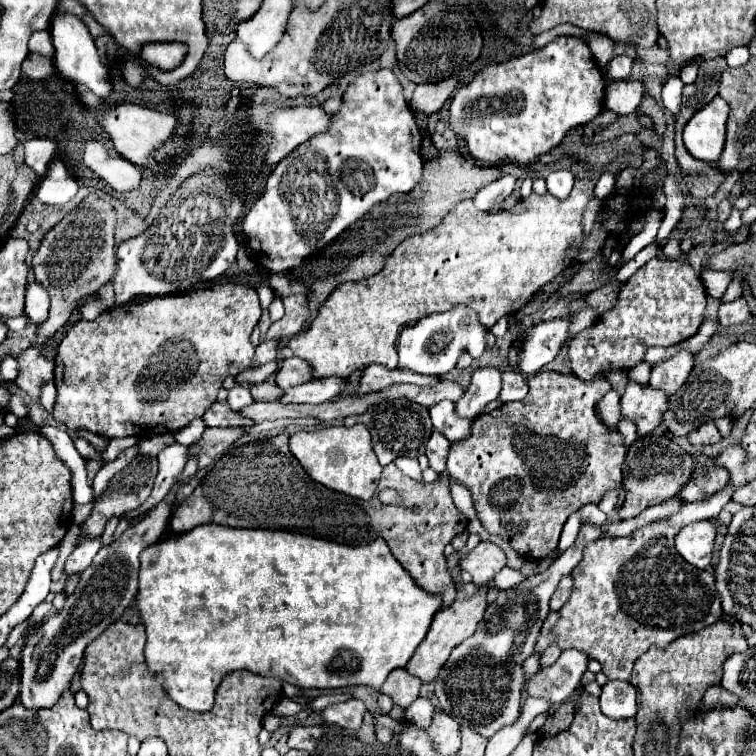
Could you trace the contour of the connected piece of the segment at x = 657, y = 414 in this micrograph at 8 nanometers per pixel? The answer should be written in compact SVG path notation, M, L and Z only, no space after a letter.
M628 381L628 389L620 399L622 417L636 425L638 437L646 437L654 429L658 429L666 405L668 399L662 391L652 389L650 385L642 387L634 381Z

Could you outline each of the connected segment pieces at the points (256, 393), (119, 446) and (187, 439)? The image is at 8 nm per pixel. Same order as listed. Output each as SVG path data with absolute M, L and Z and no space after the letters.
M270 377L270 379L266 379L266 381L260 383L260 385L252 385L250 393L252 393L254 401L278 401L284 391L276 385L274 377Z
M126 437L126 439L112 439L110 441L110 445L106 447L106 451L104 451L104 455L94 455L94 459L102 459L102 461L114 461L124 449L128 449L128 447L132 447L136 443L136 437Z
M194 419L186 429L182 429L182 431L178 431L178 433L174 433L174 439L176 439L178 443L192 445L194 441L198 441L198 439L200 439L200 435L204 433L204 429L206 429L204 421L202 421L202 419Z

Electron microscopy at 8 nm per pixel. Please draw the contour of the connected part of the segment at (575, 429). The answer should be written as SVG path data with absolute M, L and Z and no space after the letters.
M542 371L542 373L536 373L536 375L530 375L530 391L526 395L524 401L516 401L516 403L506 403L490 413L482 413L474 419L472 423L472 431L470 431L470 437L452 445L450 447L450 455L448 455L448 465L446 465L446 471L448 475L452 475L460 485L464 485L466 489L470 489L472 493L472 499L474 499L474 507L476 507L476 513L478 513L478 519L482 521L482 525L502 537L506 543L512 545L514 551L518 551L524 559L534 559L534 561L542 561L546 559L548 555L556 553L558 549L558 539L560 539L560 531L562 531L562 525L566 523L566 519L576 511L580 509L582 505L586 503L600 503L602 495L610 489L622 489L622 463L624 463L624 443L622 443L622 435L618 429L610 429L606 427L598 415L596 415L596 405L598 401L604 397L604 393L608 393L612 387L610 387L610 381L606 377L596 377L592 381L582 381L580 377L576 375L560 375L560 373L548 373L548 371Z

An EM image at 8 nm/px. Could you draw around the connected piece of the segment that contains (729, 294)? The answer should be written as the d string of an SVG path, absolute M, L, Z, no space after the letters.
M734 279L734 281L730 283L730 287L728 287L728 291L726 291L726 295L724 295L722 303L728 303L728 301L734 301L734 299L738 299L738 297L742 295L742 291L744 291L744 283Z

